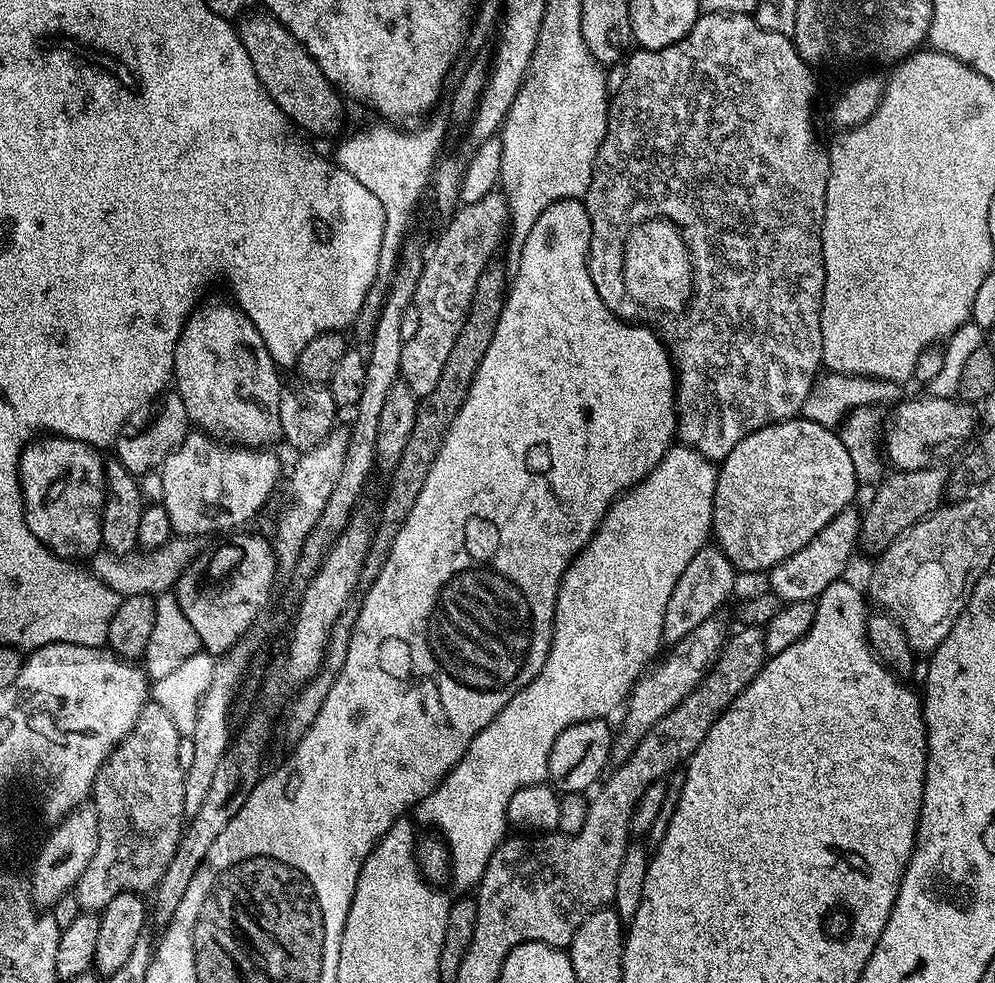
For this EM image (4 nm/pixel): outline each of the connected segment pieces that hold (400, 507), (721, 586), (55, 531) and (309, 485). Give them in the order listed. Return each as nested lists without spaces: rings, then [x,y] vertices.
[[[493,262],[489,264],[482,278],[475,287],[474,298],[471,300],[471,308],[467,312],[466,322],[462,331],[446,358],[442,368],[442,375],[438,378],[438,386],[430,394],[419,397],[416,405],[416,421],[414,430],[410,430],[410,439],[402,450],[402,458],[398,458],[395,468],[391,469],[392,481],[388,484],[388,490],[384,494],[384,502],[380,506],[380,516],[375,521],[372,530],[370,550],[364,559],[364,569],[360,575],[361,585],[367,586],[376,581],[376,576],[382,570],[386,558],[390,558],[390,546],[394,546],[394,538],[398,538],[398,530],[410,518],[410,510],[414,510],[414,502],[418,502],[418,494],[422,494],[422,485],[426,482],[426,474],[430,474],[430,466],[434,466],[434,458],[438,458],[438,450],[442,450],[446,434],[458,418],[458,410],[462,410],[462,402],[466,402],[466,394],[470,382],[476,373],[478,362],[490,346],[490,341],[497,328],[498,318],[504,308],[507,293],[506,280],[504,284],[506,268],[503,263]]]
[[[705,546],[690,558],[686,570],[682,570],[682,578],[674,582],[674,590],[670,594],[670,602],[666,602],[666,618],[662,618],[662,634],[664,640],[675,642],[686,638],[690,630],[702,626],[702,622],[713,619],[717,615],[716,608],[720,608],[728,600],[728,595],[736,588],[738,570],[726,558],[721,548]]]
[[[45,435],[33,439],[20,456],[20,490],[24,493],[24,517],[30,534],[47,546],[49,552],[61,558],[91,557],[101,551],[102,510],[106,485],[104,483],[105,461],[100,460],[101,453],[81,440],[72,440],[69,436]]]
[[[340,426],[309,452],[299,453],[300,461],[293,466],[292,477],[288,480],[288,505],[281,510],[280,517],[276,520],[274,551],[281,573],[291,573],[295,569],[306,538],[314,530],[318,518],[322,518],[322,510],[326,510],[326,502],[330,502],[330,494],[338,482],[338,474],[342,474],[342,462],[346,459],[347,445],[348,428]]]

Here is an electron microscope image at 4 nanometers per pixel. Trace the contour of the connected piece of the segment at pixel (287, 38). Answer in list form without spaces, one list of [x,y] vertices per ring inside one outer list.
[[[270,14],[256,15],[245,15],[239,21],[238,31],[246,54],[250,54],[250,62],[254,62],[258,82],[262,82],[266,94],[274,98],[276,105],[297,129],[305,128],[316,136],[334,135],[344,120],[345,101],[341,93],[332,87],[326,74],[318,70],[316,59],[304,49],[298,38],[294,38],[294,34],[290,34],[290,30],[286,30],[286,26],[282,26],[282,22]]]

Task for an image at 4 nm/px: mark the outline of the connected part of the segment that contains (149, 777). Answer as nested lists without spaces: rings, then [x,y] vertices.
[[[149,702],[142,706],[138,722],[126,734],[123,742],[108,755],[101,766],[96,781],[92,783],[90,803],[98,814],[98,850],[90,858],[90,866],[82,870],[82,878],[76,883],[74,895],[78,898],[81,909],[97,914],[104,911],[106,902],[123,892],[148,894],[156,883],[166,874],[170,858],[180,841],[180,833],[186,825],[184,814],[184,769],[182,756],[180,760],[180,736],[173,719],[162,706]]]

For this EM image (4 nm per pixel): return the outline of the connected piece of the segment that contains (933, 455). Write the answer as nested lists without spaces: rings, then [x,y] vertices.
[[[931,394],[925,397],[925,400],[905,399],[891,409],[892,421],[888,424],[888,433],[884,432],[882,436],[882,452],[884,456],[888,455],[893,469],[909,472],[931,468],[937,462],[944,462],[947,456],[955,457],[961,451],[959,448],[971,438],[976,420],[978,424],[978,412],[972,409],[975,407],[971,403]]]

